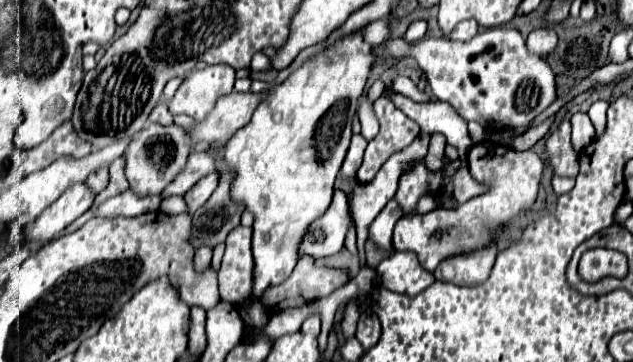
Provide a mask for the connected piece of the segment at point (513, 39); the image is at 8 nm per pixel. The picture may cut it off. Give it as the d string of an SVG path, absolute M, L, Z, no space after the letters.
M509 27L481 29L465 43L449 41L445 37L423 37L415 45L409 45L403 39L389 39L385 47L375 47L375 55L415 57L427 77L433 97L449 103L467 121L477 121L485 129L511 129L515 125L525 125L557 99L555 73L543 57L527 51L521 33Z

